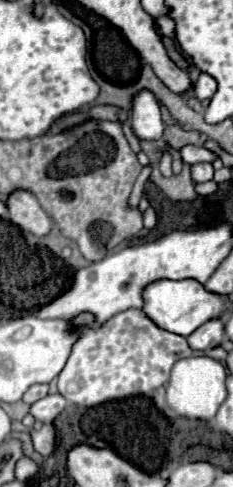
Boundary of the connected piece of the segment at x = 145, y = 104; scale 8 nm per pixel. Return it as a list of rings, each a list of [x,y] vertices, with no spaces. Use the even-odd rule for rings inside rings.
[[[143,89],[143,93],[135,95],[133,101],[133,109],[131,109],[131,125],[133,131],[139,139],[159,139],[163,135],[163,121],[161,121],[161,109],[159,109],[159,101],[155,99],[155,95],[149,89]]]

